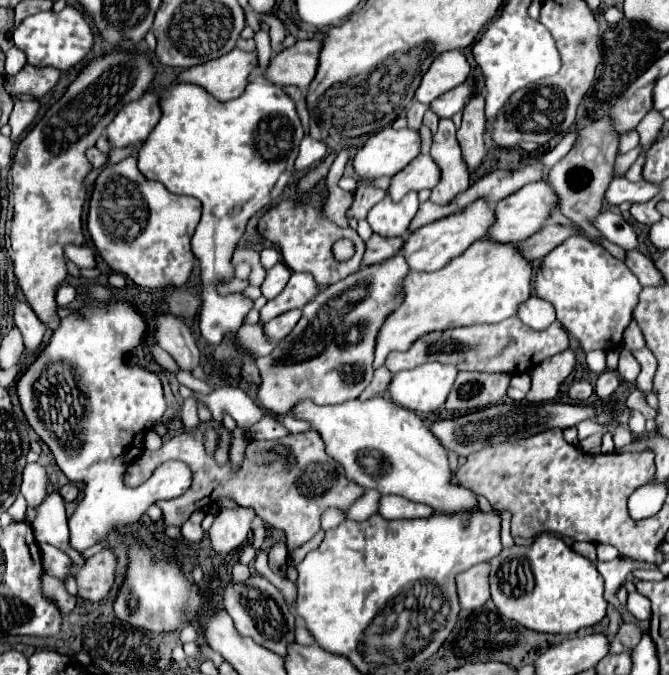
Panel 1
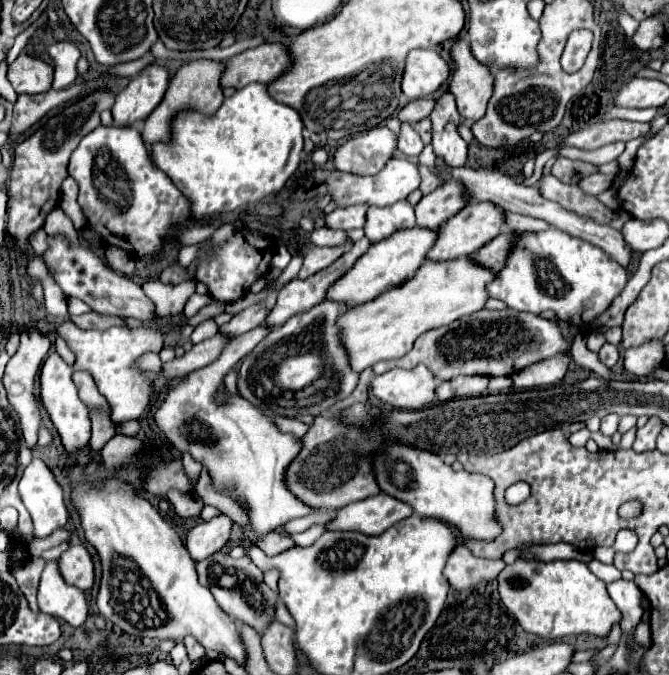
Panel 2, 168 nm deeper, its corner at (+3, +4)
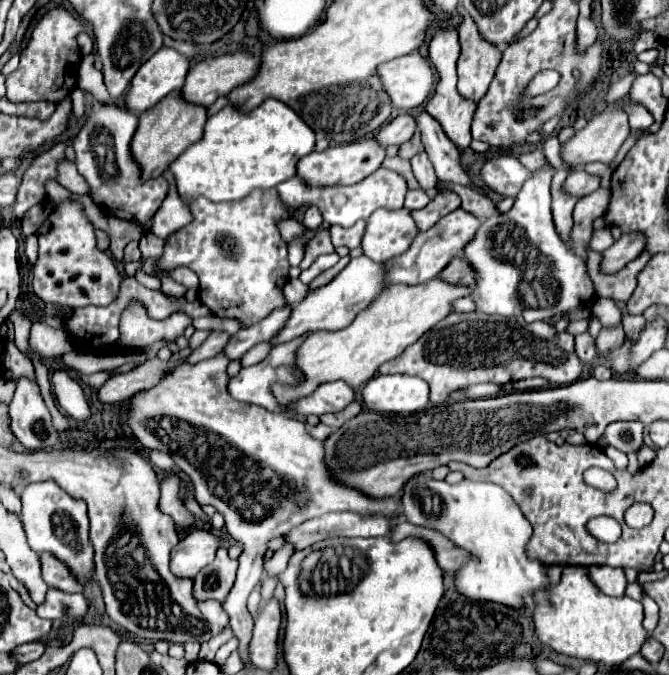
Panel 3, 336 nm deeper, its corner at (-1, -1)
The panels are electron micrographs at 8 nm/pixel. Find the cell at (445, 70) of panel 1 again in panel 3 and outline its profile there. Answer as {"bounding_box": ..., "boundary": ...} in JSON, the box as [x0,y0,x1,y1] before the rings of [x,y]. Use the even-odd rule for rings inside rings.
{"bounding_box":[378,53,436,111],"boundary":[[[420,53],[396,57],[380,65],[378,75],[382,77],[382,85],[392,99],[392,105],[402,111],[424,105],[436,83],[434,67]]]}

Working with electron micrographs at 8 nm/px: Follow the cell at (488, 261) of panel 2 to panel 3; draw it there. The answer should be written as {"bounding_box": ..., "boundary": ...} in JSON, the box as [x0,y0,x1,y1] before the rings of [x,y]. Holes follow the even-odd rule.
{"bounding_box":[440,257,476,285],"boundary":[[[454,257],[444,273],[440,273],[440,277],[454,285],[474,285],[476,271],[472,269],[472,265],[468,265],[468,261],[464,261],[464,257]]]}

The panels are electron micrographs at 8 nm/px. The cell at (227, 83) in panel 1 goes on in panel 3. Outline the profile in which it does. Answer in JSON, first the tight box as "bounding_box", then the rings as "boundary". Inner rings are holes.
{"bounding_box":[132,89,208,179],"boundary":[[[180,89],[172,91],[156,109],[150,109],[140,117],[140,125],[136,129],[136,137],[132,139],[132,155],[144,165],[144,179],[148,177],[158,177],[162,175],[168,165],[178,159],[190,145],[202,139],[204,135],[204,125],[208,121],[208,109],[204,105],[188,103],[182,95]]]}

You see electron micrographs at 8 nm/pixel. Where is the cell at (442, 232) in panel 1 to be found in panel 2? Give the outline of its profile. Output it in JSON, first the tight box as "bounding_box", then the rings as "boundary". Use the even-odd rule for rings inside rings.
{"bounding_box":[326,228,436,308],"boundary":[[[402,228],[400,232],[392,234],[388,240],[382,240],[380,244],[372,244],[364,256],[340,278],[332,288],[328,288],[326,298],[338,304],[344,304],[346,308],[354,308],[360,304],[366,304],[368,300],[380,296],[388,288],[394,288],[396,284],[404,284],[404,280],[410,280],[416,272],[416,268],[422,266],[428,248],[432,248],[436,240],[436,230],[426,228]]]}

